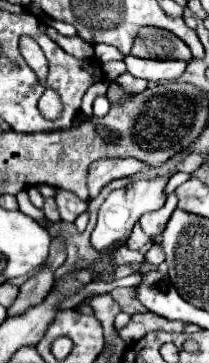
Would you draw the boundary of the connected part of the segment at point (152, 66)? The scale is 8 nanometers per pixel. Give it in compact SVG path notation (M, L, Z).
M128 54L124 62L130 74L150 82L172 82L186 70L186 62L182 60L152 60Z

